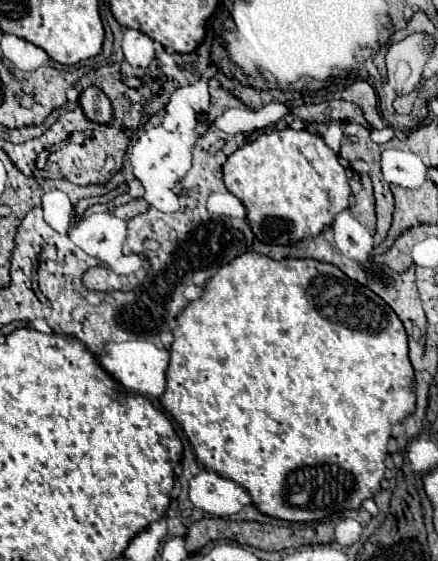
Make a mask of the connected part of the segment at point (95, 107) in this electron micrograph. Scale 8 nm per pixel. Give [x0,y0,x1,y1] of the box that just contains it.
[78,86,114,124]

